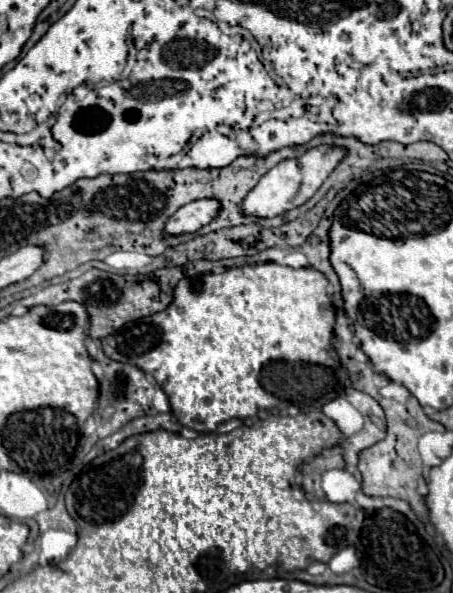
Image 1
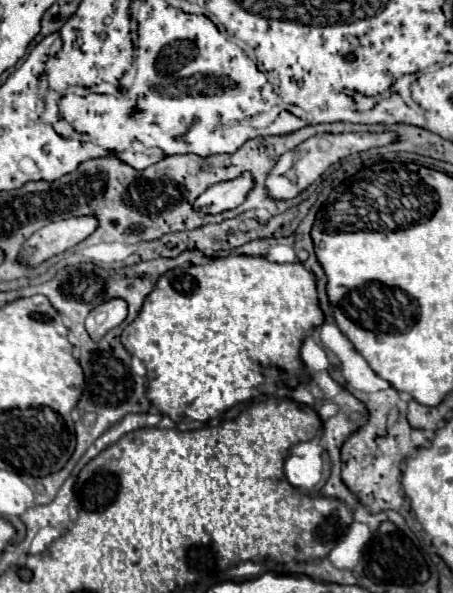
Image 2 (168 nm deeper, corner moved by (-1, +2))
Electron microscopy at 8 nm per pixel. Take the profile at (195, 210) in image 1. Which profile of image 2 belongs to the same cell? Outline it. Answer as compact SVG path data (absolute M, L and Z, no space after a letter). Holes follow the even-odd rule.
M244 172L234 180L218 182L196 200L196 210L200 210L200 214L218 214L224 210L232 210L246 200L252 186L254 178L250 172Z

